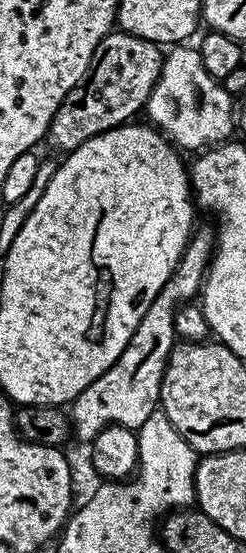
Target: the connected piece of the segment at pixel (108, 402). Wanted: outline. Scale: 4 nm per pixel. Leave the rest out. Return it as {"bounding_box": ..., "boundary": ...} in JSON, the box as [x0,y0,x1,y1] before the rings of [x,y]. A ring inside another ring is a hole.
{"bounding_box":[72,242,212,442],"boundary":[[[197,242],[187,247],[182,257],[178,259],[174,273],[168,278],[168,282],[164,282],[160,294],[156,294],[144,318],[140,318],[140,326],[136,326],[124,354],[120,354],[120,358],[107,372],[100,374],[96,382],[92,382],[74,399],[72,428],[77,435],[79,432],[86,442],[93,441],[97,432],[104,430],[110,424],[119,424],[137,430],[156,411],[162,375],[165,374],[166,366],[170,362],[170,354],[176,347],[174,327],[178,309],[191,303],[201,293],[211,259],[212,252],[209,247],[206,249]]]}

